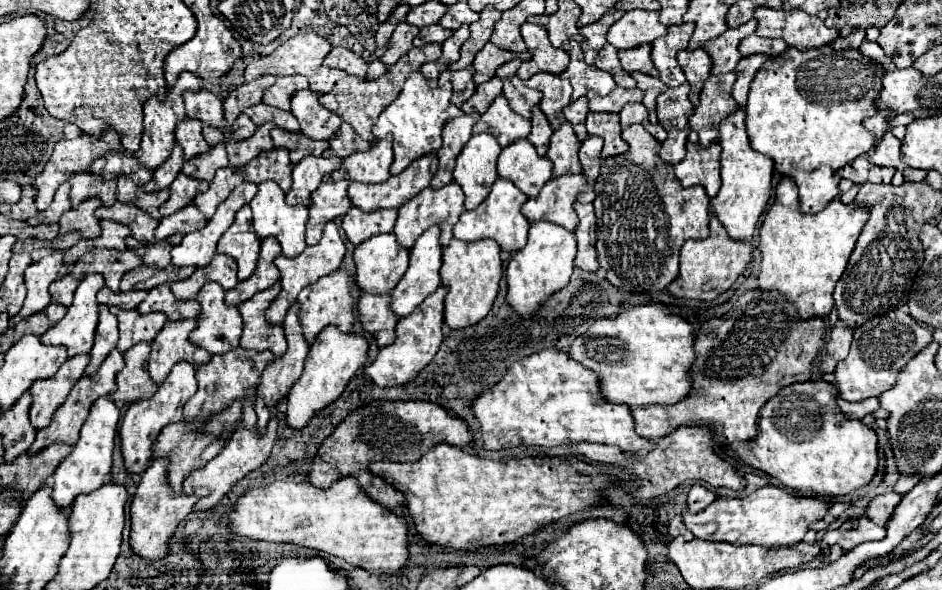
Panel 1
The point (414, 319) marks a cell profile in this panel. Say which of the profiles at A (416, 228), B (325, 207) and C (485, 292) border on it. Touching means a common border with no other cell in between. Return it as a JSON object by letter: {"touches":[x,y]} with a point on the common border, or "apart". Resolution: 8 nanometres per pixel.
{"A":"apart","B":"apart","C":{"touches":[443,301]}}

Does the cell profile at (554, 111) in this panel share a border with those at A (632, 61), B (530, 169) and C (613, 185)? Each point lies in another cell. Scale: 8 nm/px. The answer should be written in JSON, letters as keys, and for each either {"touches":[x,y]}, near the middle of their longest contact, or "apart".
{"A":"apart","B":"apart","C":"apart"}

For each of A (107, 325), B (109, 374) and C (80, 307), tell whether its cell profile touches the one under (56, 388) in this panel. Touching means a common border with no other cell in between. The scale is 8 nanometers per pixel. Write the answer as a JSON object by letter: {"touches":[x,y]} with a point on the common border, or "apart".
{"A":{"touches":[87,363]},"B":{"touches":[61,403]},"C":{"touches":[78,354]}}

